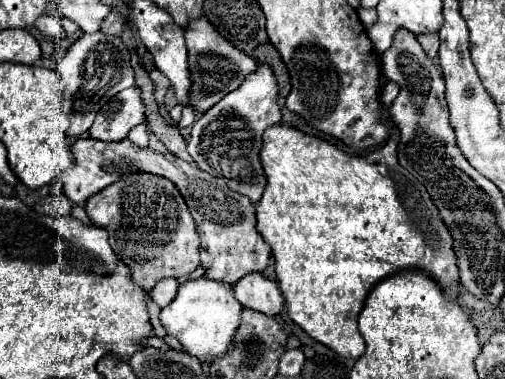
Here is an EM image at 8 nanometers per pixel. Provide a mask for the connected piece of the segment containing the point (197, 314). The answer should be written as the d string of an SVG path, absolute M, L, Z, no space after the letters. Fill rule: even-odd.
M199 278L199 280L187 280L179 286L177 296L159 312L161 324L167 330L167 334L175 336L181 346L195 354L201 362L205 362L211 356L223 356L229 346L235 330L239 328L239 314L243 306L235 300L231 292L231 284Z

